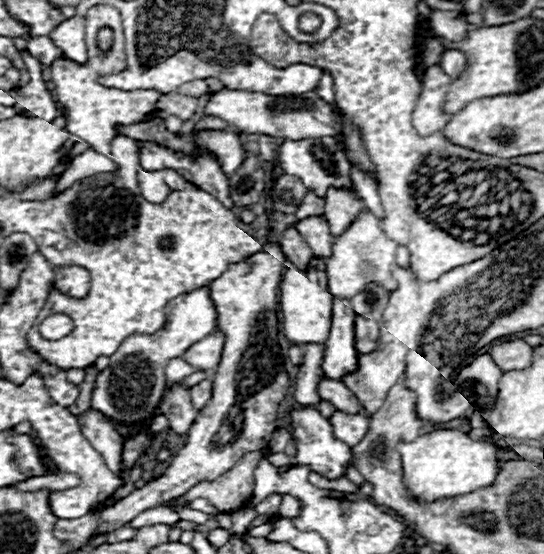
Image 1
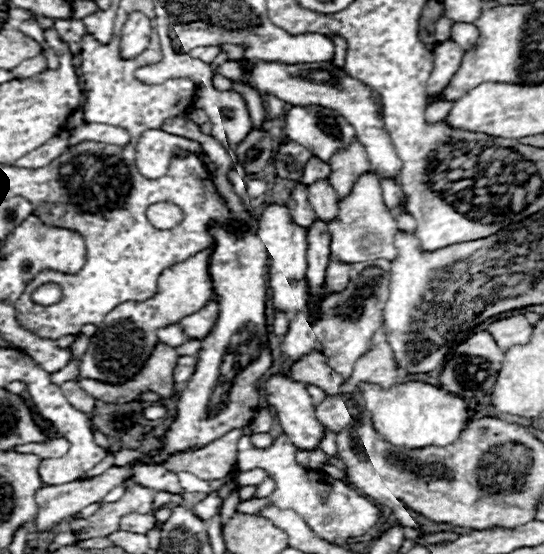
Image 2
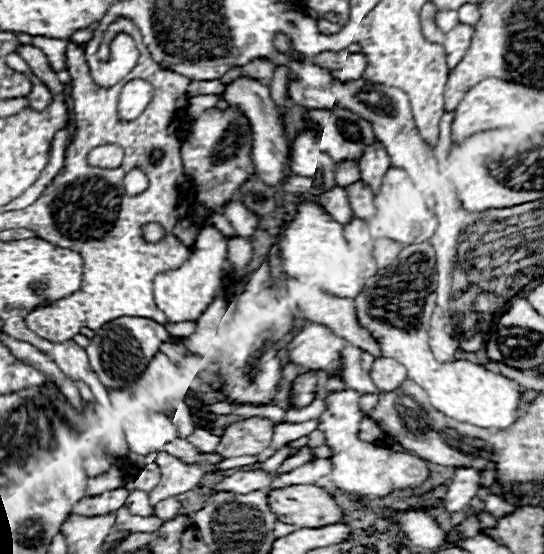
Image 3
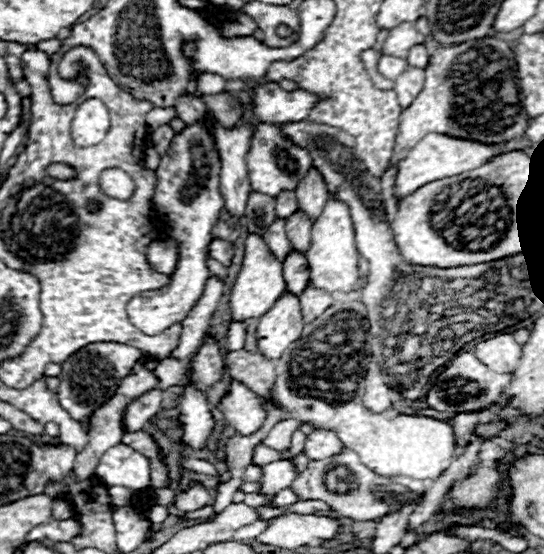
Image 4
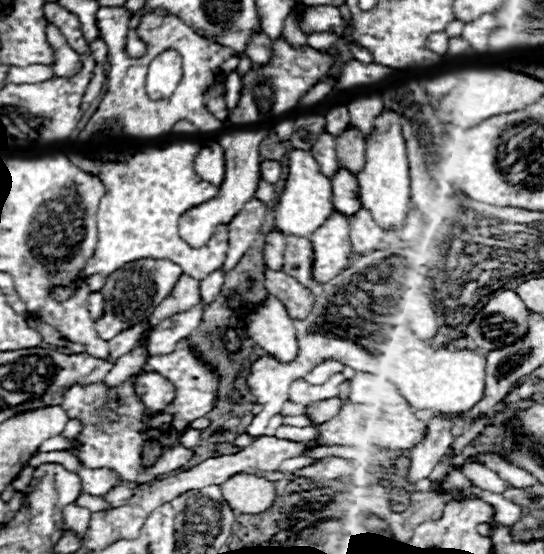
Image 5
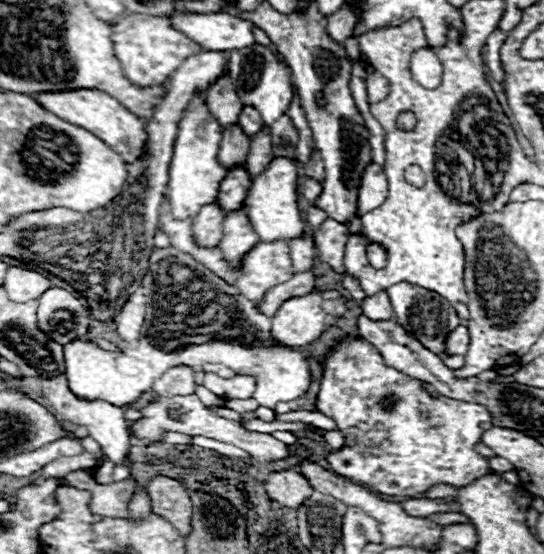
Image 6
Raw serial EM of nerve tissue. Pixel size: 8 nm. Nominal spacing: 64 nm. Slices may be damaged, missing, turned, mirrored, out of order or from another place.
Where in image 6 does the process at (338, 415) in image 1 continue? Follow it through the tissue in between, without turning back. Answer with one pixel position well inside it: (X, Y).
(178, 381)

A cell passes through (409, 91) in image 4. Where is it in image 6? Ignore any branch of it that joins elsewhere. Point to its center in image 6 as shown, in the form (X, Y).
(104, 5)

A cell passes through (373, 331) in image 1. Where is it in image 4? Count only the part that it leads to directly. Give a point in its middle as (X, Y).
(314, 303)

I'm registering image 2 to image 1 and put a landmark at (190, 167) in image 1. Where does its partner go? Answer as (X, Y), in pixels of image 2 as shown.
(214, 160)

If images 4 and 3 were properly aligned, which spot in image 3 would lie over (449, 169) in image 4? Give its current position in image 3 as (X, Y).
(496, 122)

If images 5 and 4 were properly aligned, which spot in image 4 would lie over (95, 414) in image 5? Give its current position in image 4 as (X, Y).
(74, 497)

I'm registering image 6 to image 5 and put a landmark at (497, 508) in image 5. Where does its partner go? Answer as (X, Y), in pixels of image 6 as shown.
(40, 495)

